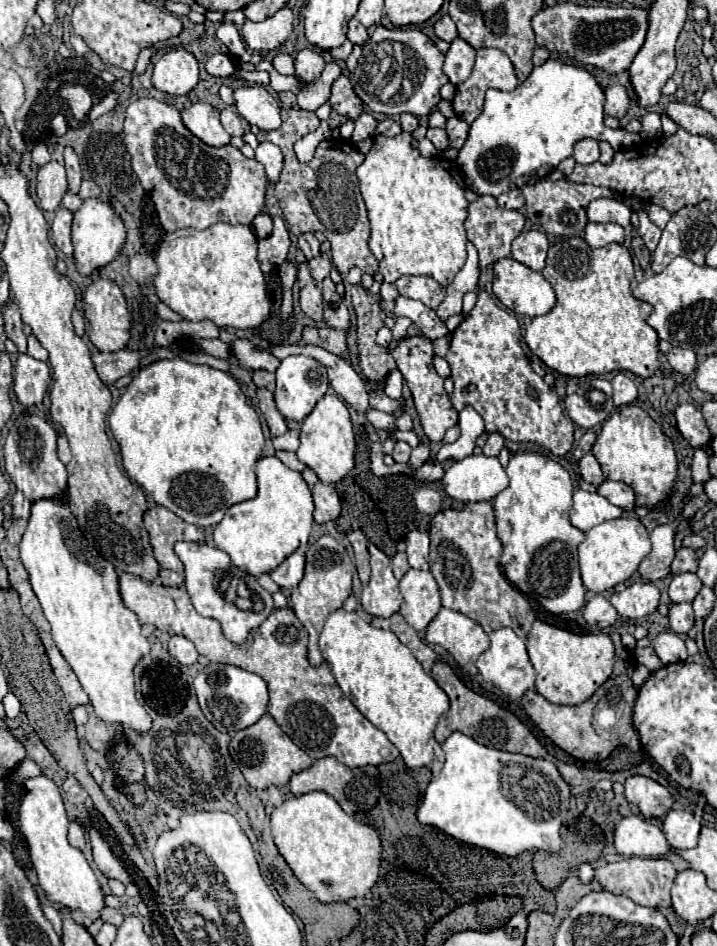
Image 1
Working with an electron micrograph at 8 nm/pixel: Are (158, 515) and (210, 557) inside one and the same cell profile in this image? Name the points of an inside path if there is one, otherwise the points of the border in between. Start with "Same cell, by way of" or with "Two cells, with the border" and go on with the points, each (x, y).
Two cells, with the border (183, 573), (184, 565), (182, 564), (180, 558), (178, 558), (178, 555), (175, 553), (175, 550), (173, 549), (175, 543), (179, 541), (204, 543)

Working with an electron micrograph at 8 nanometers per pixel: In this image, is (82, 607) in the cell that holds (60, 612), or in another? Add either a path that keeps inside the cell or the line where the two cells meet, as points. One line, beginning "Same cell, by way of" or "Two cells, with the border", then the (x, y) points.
Same cell, by way of (66, 598)

